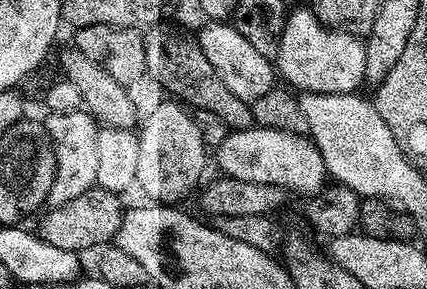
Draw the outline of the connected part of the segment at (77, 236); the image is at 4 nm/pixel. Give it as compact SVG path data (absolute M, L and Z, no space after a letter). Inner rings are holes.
M96 187L85 191L85 195L77 195L77 199L69 203L51 205L39 225L38 236L44 246L61 247L61 251L69 251L73 255L79 255L82 249L91 249L94 245L106 246L117 235L123 222L123 200L118 193Z

